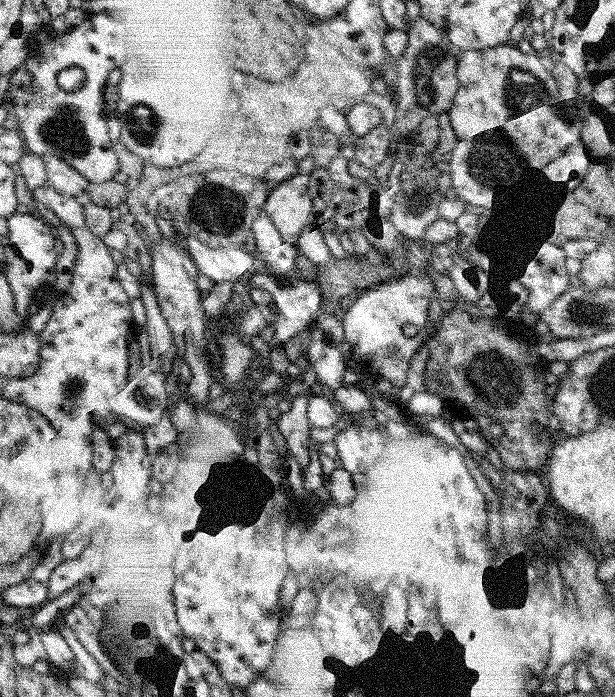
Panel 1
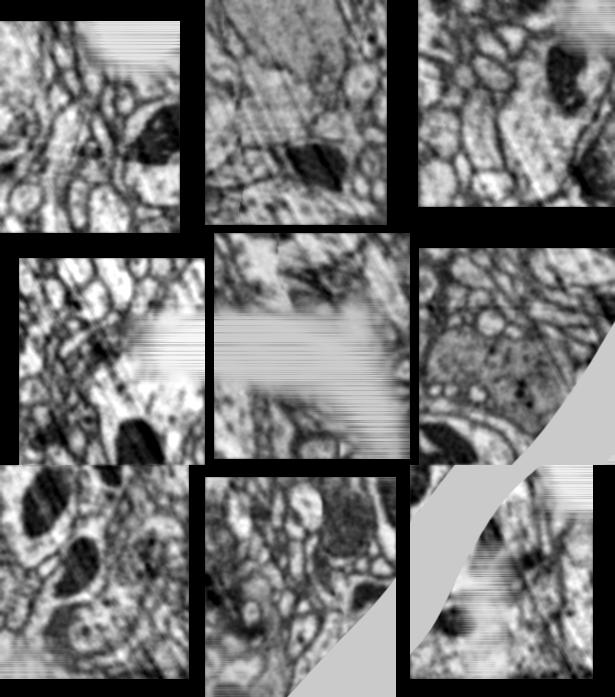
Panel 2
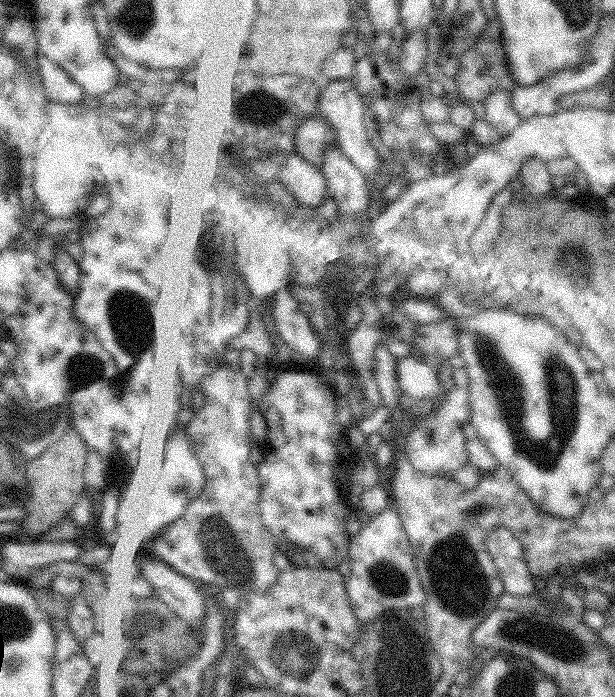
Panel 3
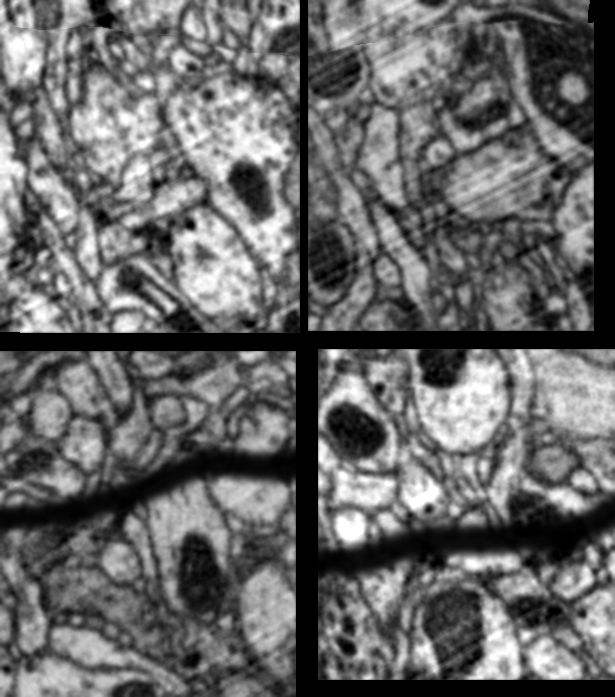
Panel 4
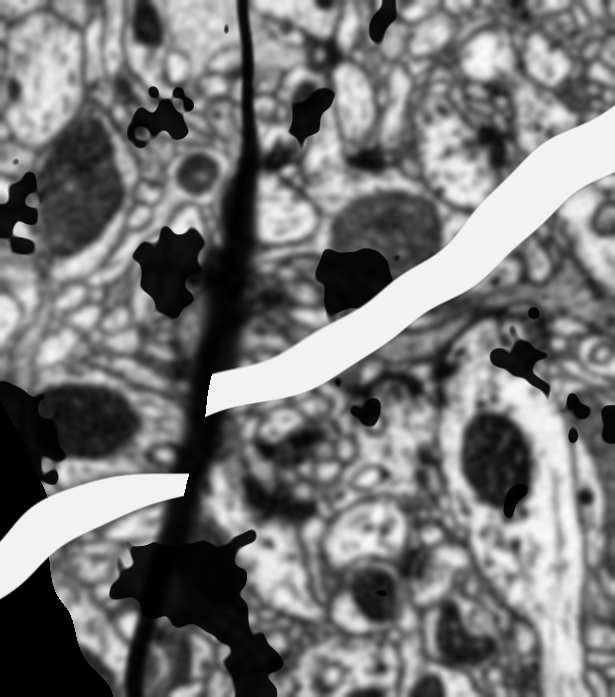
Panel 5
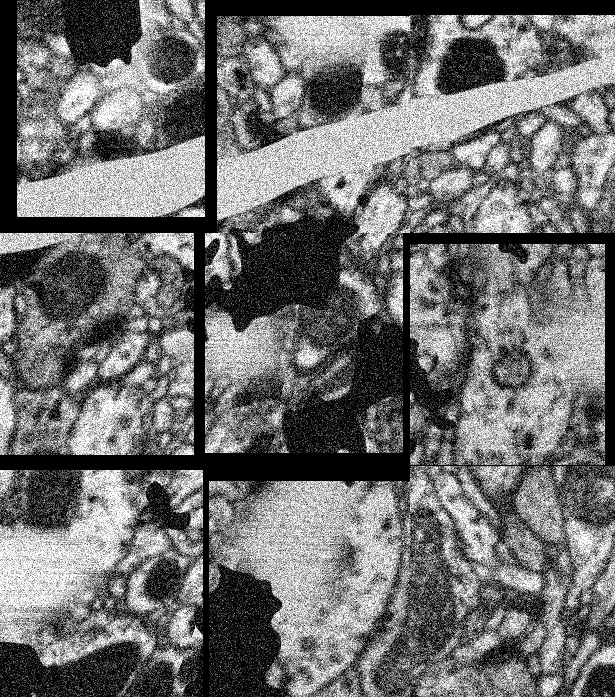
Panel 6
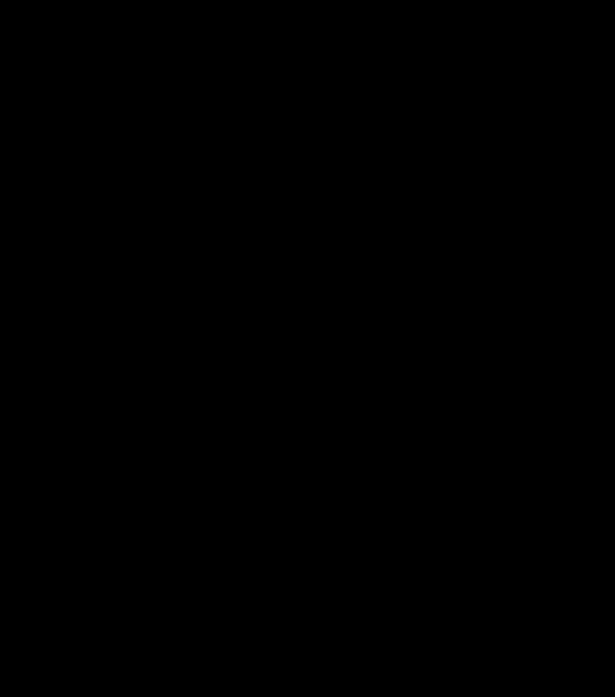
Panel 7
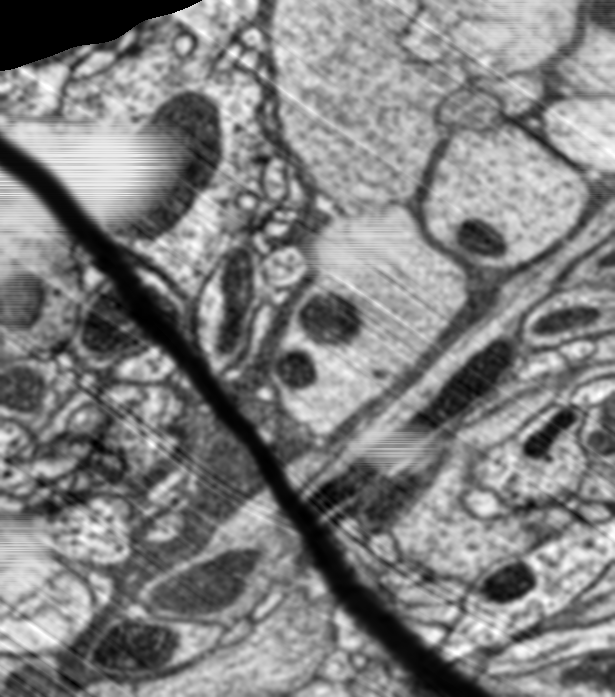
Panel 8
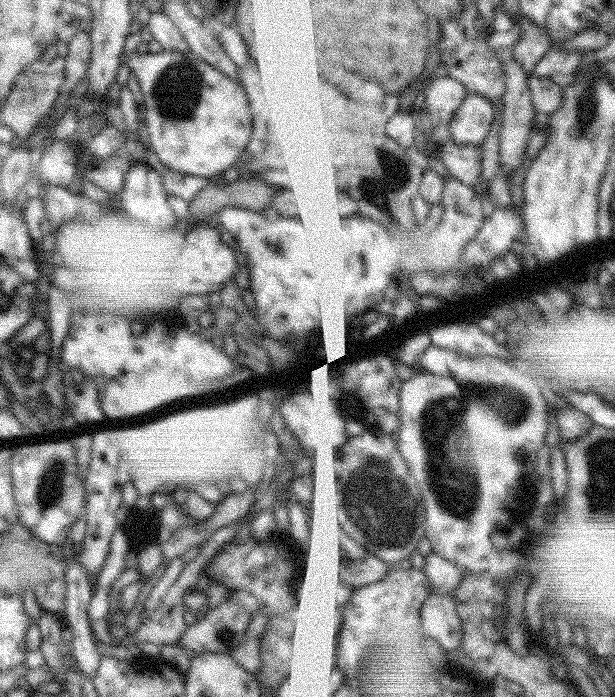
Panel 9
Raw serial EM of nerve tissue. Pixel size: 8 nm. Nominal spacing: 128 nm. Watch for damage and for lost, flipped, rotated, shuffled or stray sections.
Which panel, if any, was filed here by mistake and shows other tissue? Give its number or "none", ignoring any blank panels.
8

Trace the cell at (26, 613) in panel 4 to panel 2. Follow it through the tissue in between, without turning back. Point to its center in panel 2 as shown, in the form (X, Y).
(383, 279)

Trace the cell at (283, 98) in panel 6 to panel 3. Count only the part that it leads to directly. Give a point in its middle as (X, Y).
(347, 185)

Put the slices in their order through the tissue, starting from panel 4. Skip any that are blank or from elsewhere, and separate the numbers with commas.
4, 9, 2, 3, 1, 6, 5

